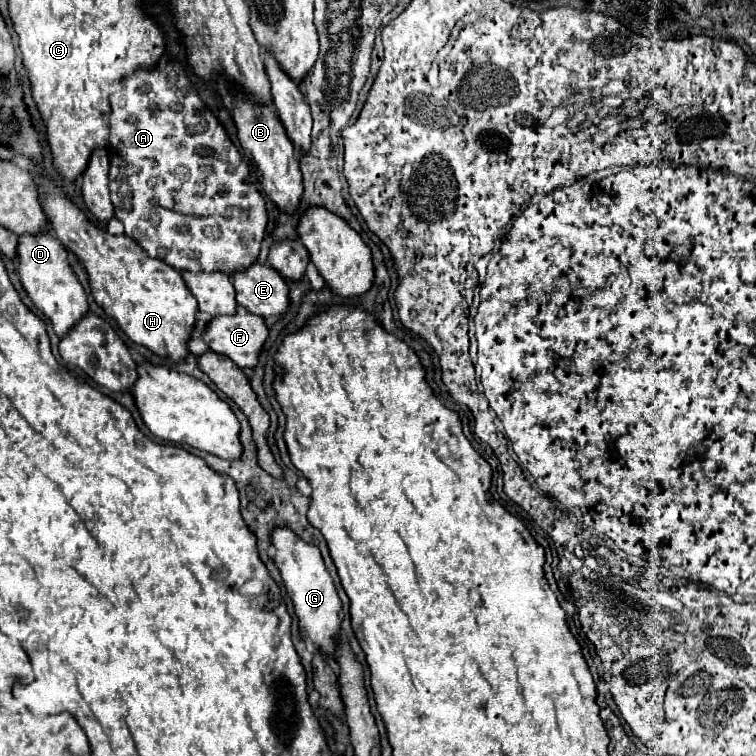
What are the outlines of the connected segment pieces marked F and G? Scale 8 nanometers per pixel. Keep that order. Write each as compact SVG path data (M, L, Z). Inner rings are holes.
M238 306L236 314L230 316L224 314L220 318L212 318L204 330L204 342L208 344L208 348L212 352L228 356L238 368L254 368L258 364L258 354L266 338L268 338L268 328L264 324L264 318L244 310L242 306Z
M274 528L272 530L272 546L276 550L272 560L282 574L288 596L294 602L294 610L300 620L302 638L310 640L316 648L322 650L322 654L328 654L332 658L334 646L336 646L334 638L340 632L340 618L338 618L340 598L336 594L332 578L322 562L320 550L316 546L302 542L290 528Z

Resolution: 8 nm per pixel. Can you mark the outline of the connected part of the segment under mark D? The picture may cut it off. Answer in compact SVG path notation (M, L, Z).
M50 232L22 234L16 248L16 262L22 288L26 290L34 306L50 318L54 332L58 336L64 336L88 312L86 292L68 264L66 248Z

